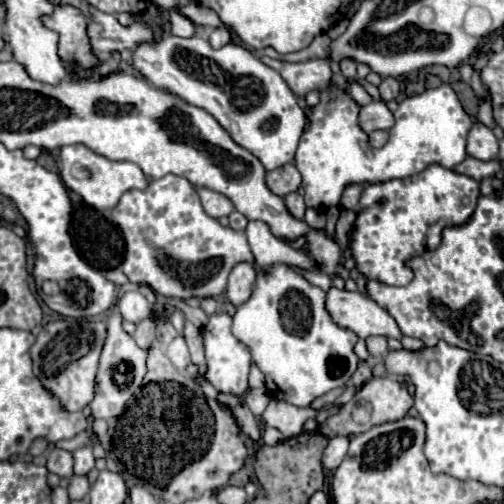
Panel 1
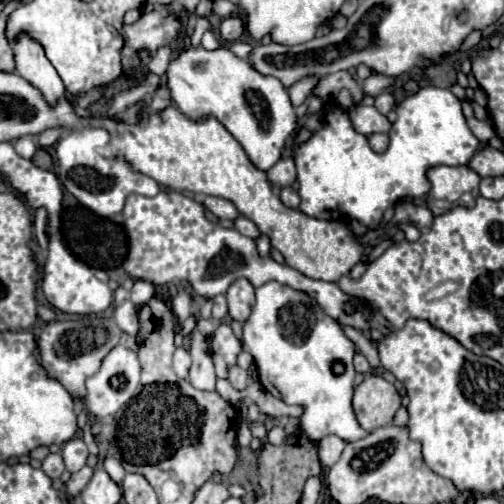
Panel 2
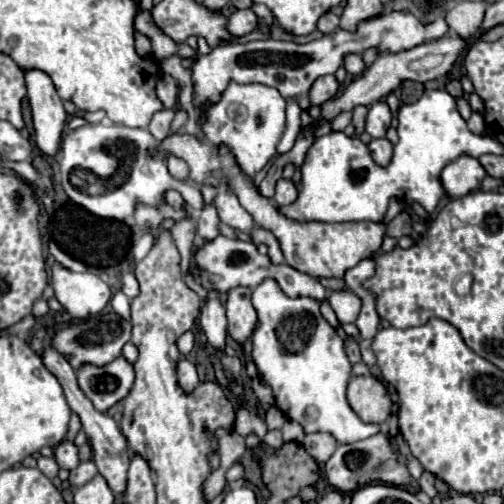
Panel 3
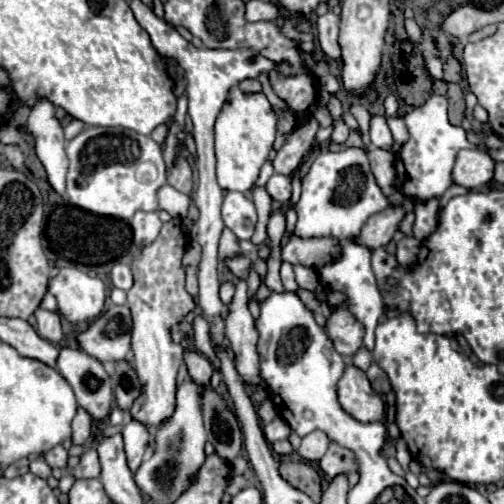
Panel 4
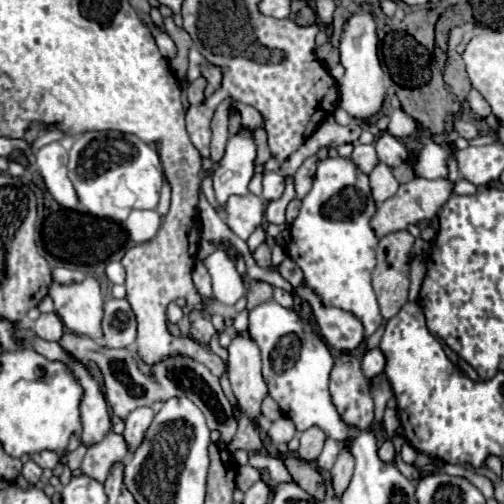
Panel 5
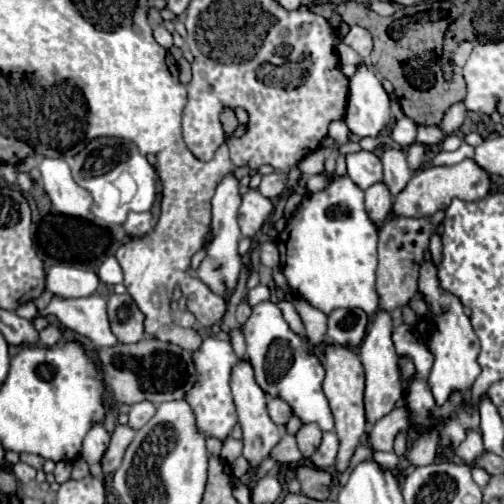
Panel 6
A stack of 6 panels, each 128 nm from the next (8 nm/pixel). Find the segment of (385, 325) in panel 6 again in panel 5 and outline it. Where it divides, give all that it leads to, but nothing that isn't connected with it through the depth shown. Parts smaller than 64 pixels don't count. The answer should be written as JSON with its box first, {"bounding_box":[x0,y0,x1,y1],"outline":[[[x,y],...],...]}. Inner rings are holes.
{"bounding_box":[362,348,384,378],"outline":[[[378,348],[366,352],[362,356],[362,370],[364,370],[366,378],[374,378],[376,374],[380,374],[384,370],[384,354]]]}

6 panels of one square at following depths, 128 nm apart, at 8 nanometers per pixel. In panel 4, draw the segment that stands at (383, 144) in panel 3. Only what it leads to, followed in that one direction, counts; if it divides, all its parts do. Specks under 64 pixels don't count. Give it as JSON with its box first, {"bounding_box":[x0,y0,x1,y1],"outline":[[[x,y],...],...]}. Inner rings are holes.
{"bounding_box":[368,146,396,196],"outline":[[[372,146],[368,150],[368,160],[370,160],[372,172],[374,172],[376,182],[380,184],[382,192],[386,196],[396,192],[396,186],[394,186],[394,178],[396,178],[396,172],[394,172],[394,154],[388,152],[388,150]]]}

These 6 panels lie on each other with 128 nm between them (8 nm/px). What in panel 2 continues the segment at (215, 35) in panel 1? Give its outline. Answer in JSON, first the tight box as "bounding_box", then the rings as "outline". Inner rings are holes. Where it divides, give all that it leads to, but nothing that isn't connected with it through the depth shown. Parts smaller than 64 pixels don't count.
{"bounding_box":[220,16,244,42],"outline":[[[230,16],[230,18],[224,18],[222,24],[220,24],[220,40],[222,42],[234,42],[242,36],[244,32],[244,22],[236,16]]]}

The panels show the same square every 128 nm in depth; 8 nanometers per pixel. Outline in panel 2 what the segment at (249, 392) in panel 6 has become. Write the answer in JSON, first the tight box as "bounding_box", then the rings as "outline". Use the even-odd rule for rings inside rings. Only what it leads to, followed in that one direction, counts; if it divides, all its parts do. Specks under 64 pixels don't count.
{"bounding_box":[226,278,254,322],"outline":[[[238,278],[230,284],[226,298],[228,298],[228,308],[230,308],[228,314],[234,320],[244,322],[248,318],[248,312],[252,310],[252,304],[254,304],[254,286],[246,278]]]}

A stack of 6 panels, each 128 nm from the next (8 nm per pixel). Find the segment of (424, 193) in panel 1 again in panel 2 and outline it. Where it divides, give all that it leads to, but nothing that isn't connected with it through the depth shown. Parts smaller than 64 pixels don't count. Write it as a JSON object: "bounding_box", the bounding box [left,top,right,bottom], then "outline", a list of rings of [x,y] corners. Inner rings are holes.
{"bounding_box":[424,166,480,216],"outline":[[[432,166],[426,172],[430,182],[430,192],[424,198],[424,206],[430,208],[434,216],[444,214],[452,206],[462,206],[462,194],[470,192],[478,196],[480,176],[468,166]]]}

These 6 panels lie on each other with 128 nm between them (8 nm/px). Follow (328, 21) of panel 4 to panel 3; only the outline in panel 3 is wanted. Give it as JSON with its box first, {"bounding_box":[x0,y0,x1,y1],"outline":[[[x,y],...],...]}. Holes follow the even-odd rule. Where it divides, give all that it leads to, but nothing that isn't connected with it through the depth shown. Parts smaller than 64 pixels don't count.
{"bounding_box":[344,54,366,76],"outline":[[[352,54],[352,56],[346,56],[346,58],[344,58],[344,68],[346,68],[352,76],[358,76],[358,74],[364,72],[366,66],[364,66],[364,62],[362,62],[360,56]]]}

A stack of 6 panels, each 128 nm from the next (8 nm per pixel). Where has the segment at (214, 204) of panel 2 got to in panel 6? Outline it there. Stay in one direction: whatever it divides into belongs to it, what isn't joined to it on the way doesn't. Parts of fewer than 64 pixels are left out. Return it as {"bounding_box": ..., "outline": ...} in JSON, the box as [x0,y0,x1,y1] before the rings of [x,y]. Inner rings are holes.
{"bounding_box":[238,190,272,238],"outline":[[[248,190],[242,196],[242,204],[238,210],[238,222],[240,222],[240,230],[242,236],[252,238],[264,224],[264,220],[270,216],[272,212],[272,202],[264,196],[260,196],[258,190]]]}

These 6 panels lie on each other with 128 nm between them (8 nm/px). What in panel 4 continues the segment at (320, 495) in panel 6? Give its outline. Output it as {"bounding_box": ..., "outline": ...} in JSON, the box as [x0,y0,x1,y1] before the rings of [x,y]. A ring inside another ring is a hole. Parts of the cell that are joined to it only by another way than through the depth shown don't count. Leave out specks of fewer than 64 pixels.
{"bounding_box":[280,460,320,502],"outline":[[[284,460],[280,462],[280,476],[294,488],[308,494],[314,502],[320,500],[320,474],[304,460]]]}

